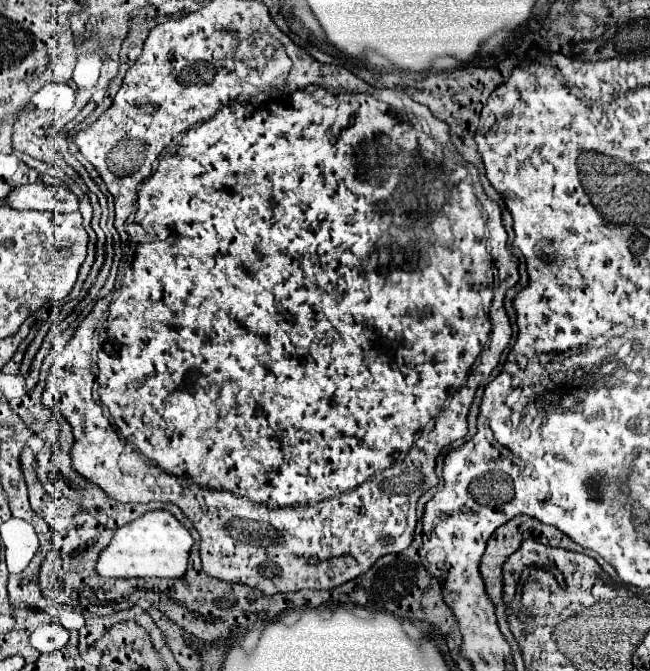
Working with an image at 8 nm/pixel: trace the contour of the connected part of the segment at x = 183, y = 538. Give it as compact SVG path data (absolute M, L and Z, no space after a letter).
M166 510L146 512L138 520L118 528L112 542L98 556L96 572L112 578L178 578L186 574L188 556L194 546L190 532Z

